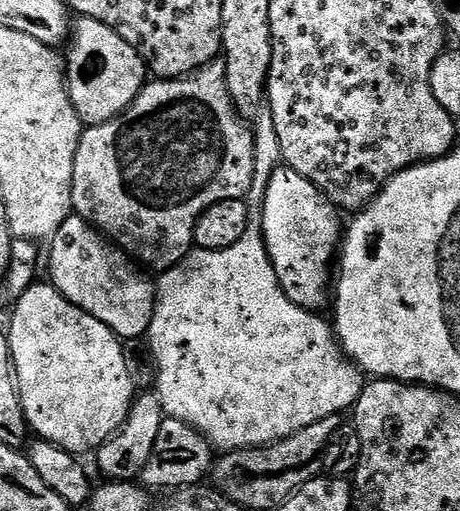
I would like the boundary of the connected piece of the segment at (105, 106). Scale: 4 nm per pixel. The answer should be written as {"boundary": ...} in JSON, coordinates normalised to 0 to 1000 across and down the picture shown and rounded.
{"boundary":[[[165,35],[152,55],[150,82],[141,96],[146,96],[146,115],[141,108],[146,180],[159,198],[159,213],[167,213],[167,229],[189,249],[209,249],[259,225],[293,194],[313,162],[322,160],[324,141],[320,129],[311,125],[311,114],[302,110],[302,96],[280,88],[272,72],[246,65],[237,49],[209,37]]]}

